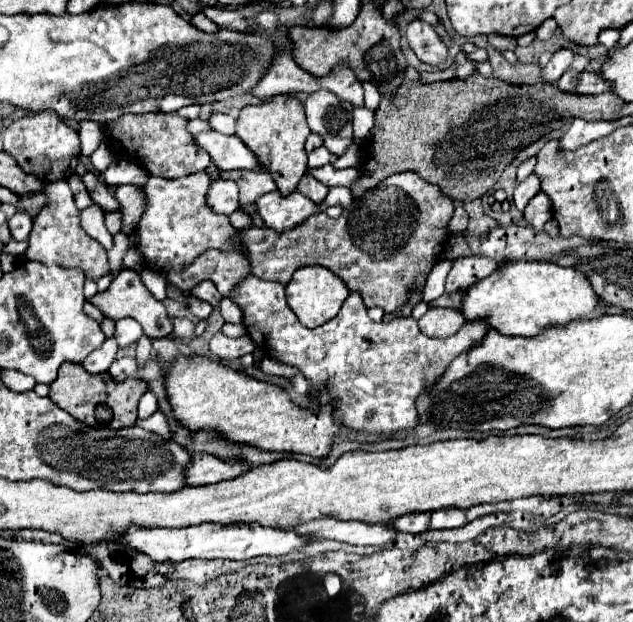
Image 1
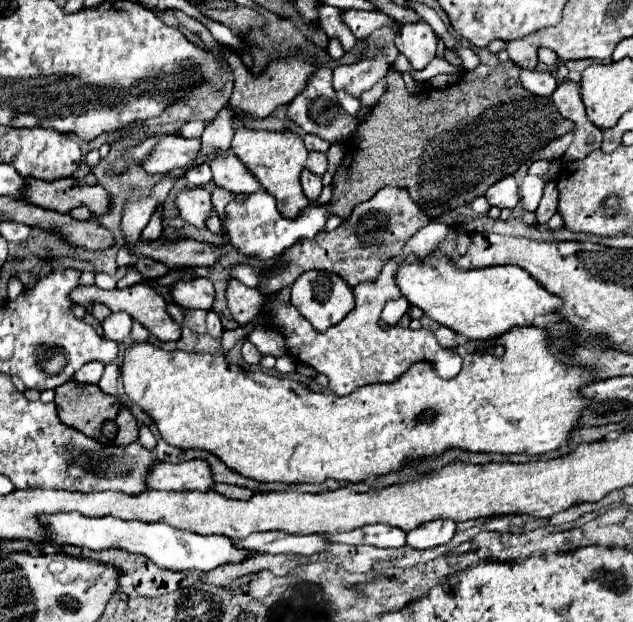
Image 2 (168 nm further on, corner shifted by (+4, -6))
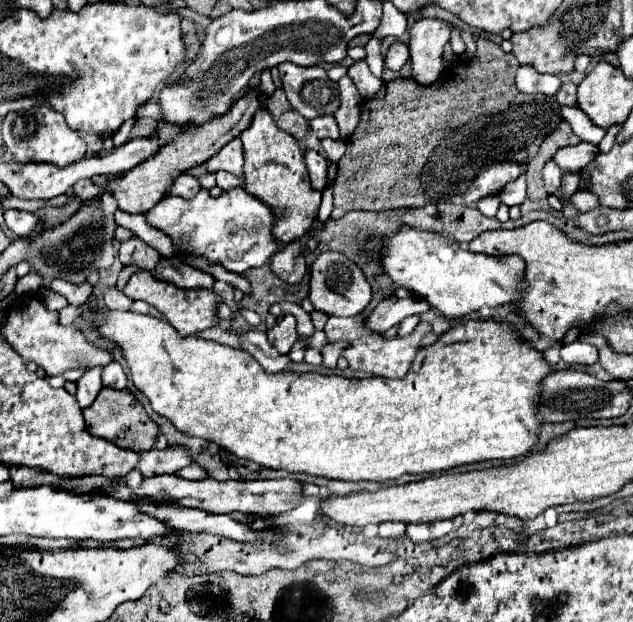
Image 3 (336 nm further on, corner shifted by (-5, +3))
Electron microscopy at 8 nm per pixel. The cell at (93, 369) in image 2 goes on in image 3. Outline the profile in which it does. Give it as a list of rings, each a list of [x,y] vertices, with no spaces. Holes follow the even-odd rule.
[[[93,367],[93,369],[87,369],[85,375],[77,381],[77,403],[81,409],[93,405],[97,393],[101,391],[101,367]]]

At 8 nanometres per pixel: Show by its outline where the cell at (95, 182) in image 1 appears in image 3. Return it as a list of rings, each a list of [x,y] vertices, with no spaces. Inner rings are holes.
[[[247,93],[243,99],[233,103],[231,111],[227,115],[223,115],[223,119],[213,119],[211,123],[207,123],[203,127],[191,127],[191,129],[179,133],[167,145],[161,145],[159,151],[151,159],[147,159],[145,163],[137,165],[131,171],[127,171],[119,179],[111,179],[107,185],[111,187],[111,191],[115,191],[119,209],[127,211],[127,213],[147,213],[155,203],[159,203],[169,193],[169,187],[177,175],[181,175],[183,171],[187,171],[195,165],[201,165],[215,151],[219,151],[219,147],[223,147],[223,143],[227,143],[227,139],[233,139],[243,129],[247,129],[247,125],[251,123],[251,119],[259,107],[263,107],[259,103],[259,93]]]

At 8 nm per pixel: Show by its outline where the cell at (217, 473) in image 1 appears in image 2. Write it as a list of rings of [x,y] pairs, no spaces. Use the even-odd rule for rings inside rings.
[[[188,460],[180,464],[162,462],[148,480],[152,490],[166,490],[166,492],[206,492],[216,482],[212,478],[212,468],[206,460]]]

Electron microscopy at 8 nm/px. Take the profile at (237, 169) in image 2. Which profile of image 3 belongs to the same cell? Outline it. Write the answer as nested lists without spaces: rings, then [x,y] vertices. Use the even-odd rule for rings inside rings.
[[[235,137],[231,139],[227,145],[223,145],[221,151],[217,151],[213,157],[207,159],[207,163],[203,163],[207,167],[207,171],[229,171],[233,175],[243,173],[243,147],[241,147],[241,139]]]

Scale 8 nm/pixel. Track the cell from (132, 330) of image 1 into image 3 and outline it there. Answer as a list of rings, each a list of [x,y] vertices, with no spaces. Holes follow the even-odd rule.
[[[107,287],[105,291],[103,291],[103,301],[105,301],[105,305],[107,305],[107,309],[113,309],[113,311],[129,311],[131,309],[131,299],[123,293],[123,291],[119,291],[117,287]]]

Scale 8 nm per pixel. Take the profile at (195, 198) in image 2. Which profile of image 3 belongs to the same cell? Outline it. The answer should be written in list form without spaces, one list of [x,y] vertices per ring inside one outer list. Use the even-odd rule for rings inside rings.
[[[181,173],[175,181],[173,181],[173,185],[171,185],[171,189],[169,189],[169,195],[179,195],[179,197],[185,197],[185,199],[191,199],[191,197],[195,197],[195,193],[199,191],[199,181],[193,177],[193,175],[189,175],[189,173]]]

